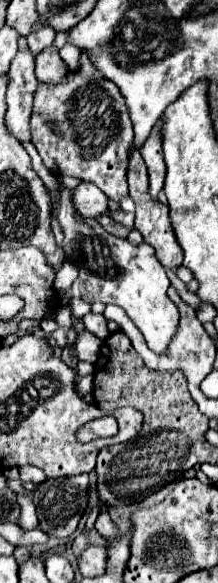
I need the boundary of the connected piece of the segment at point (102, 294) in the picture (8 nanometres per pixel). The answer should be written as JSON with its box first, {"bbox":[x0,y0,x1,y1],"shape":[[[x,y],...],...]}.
{"bbox":[51,185,179,353],"shape":[[[61,185],[57,193],[59,199],[55,199],[55,195],[51,193],[51,207],[55,207],[57,219],[63,229],[63,251],[79,269],[79,277],[71,287],[71,295],[87,303],[101,301],[105,305],[119,305],[145,335],[147,345],[155,353],[165,353],[171,337],[177,331],[179,311],[167,297],[169,279],[155,255],[155,249],[147,243],[131,245],[127,239],[113,237],[99,225],[97,219],[83,219],[79,217],[79,213],[75,213],[75,207],[71,205],[71,189]]]}

